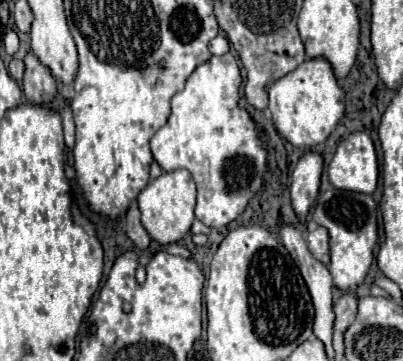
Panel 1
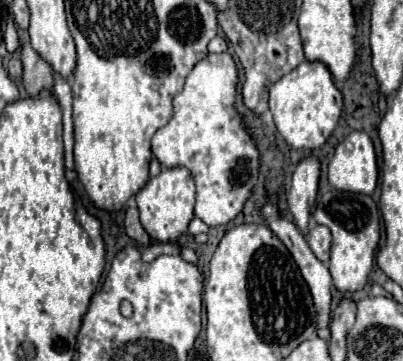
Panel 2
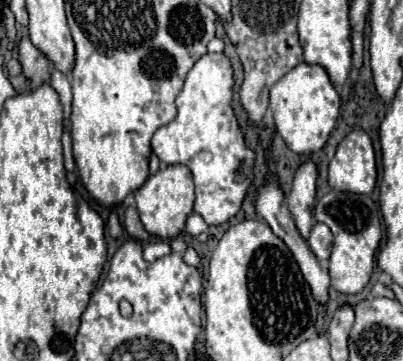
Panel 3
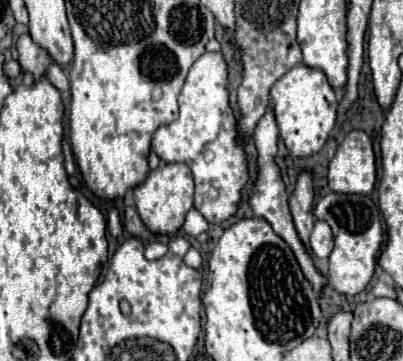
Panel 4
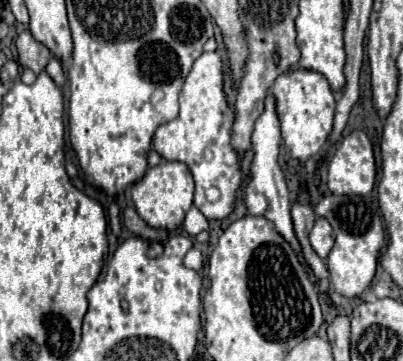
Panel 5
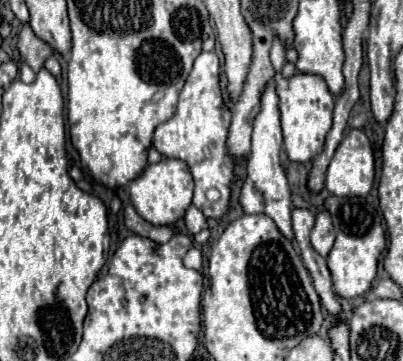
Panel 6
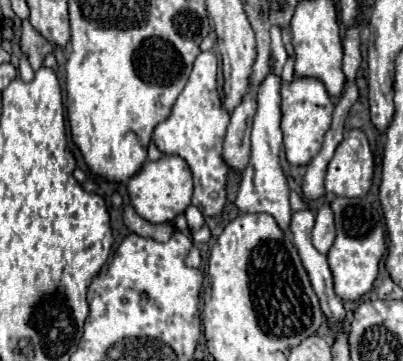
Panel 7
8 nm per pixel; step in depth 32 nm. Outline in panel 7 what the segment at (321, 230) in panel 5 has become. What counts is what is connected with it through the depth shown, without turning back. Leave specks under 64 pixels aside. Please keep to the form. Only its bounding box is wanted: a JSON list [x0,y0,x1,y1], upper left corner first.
[312,202,336,254]

